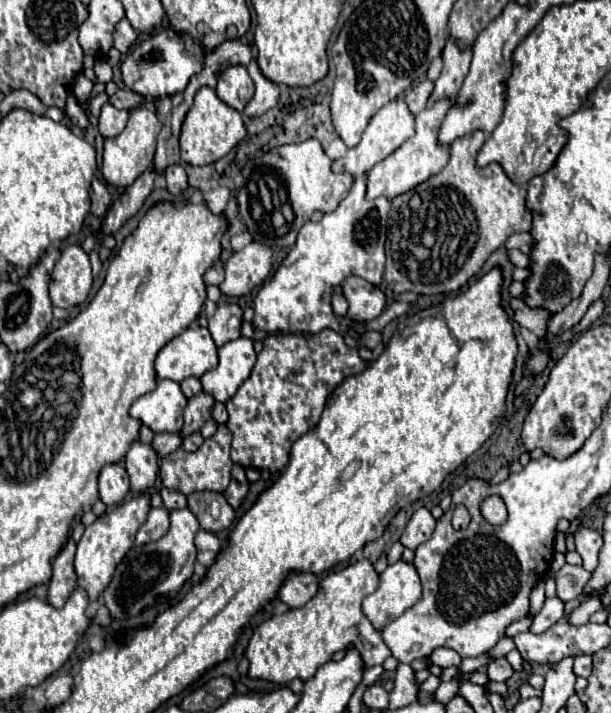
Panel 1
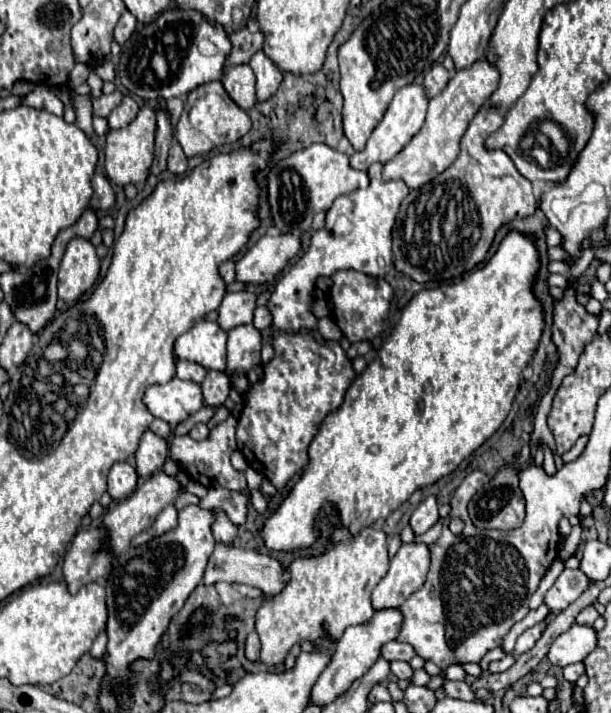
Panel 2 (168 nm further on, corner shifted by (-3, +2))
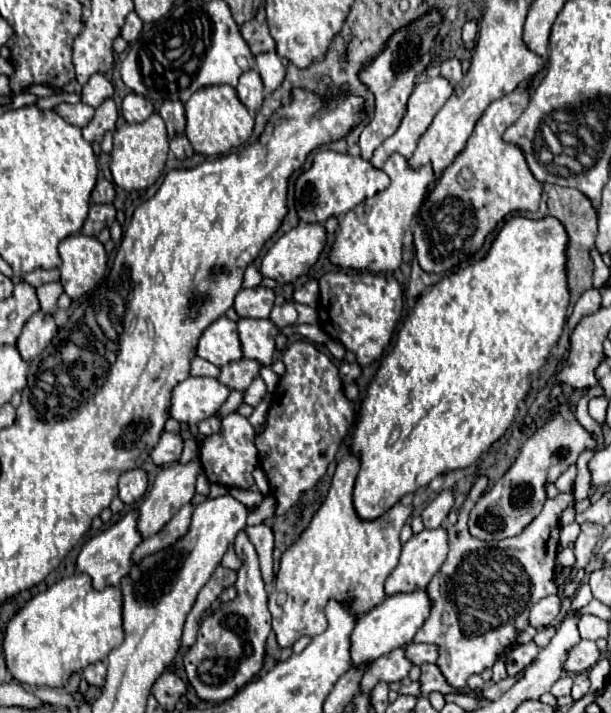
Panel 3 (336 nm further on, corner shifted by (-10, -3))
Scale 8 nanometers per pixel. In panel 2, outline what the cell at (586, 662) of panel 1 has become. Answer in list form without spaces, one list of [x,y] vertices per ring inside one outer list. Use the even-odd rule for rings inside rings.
[[[573,663],[573,665],[567,665],[567,667],[563,669],[563,677],[565,677],[567,681],[571,681],[571,683],[575,683],[583,673],[585,673],[585,665],[583,665],[583,663]]]

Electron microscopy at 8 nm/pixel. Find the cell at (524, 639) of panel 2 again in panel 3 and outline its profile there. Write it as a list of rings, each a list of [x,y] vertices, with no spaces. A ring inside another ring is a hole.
[[[534,642],[526,644],[524,648],[522,648],[522,646],[520,646],[520,648],[514,648],[514,650],[506,656],[506,660],[504,660],[508,676],[516,676],[518,672],[522,672],[522,670],[536,658],[536,654],[538,654],[538,646],[536,646]]]

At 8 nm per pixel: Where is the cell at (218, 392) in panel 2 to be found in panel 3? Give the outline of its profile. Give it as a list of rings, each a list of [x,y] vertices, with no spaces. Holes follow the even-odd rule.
[[[240,358],[240,360],[224,366],[218,380],[232,390],[246,390],[250,386],[250,382],[258,376],[260,368],[262,368],[260,362],[256,362],[252,358]]]

